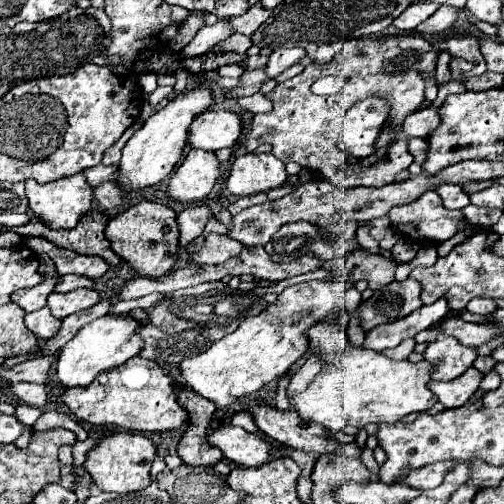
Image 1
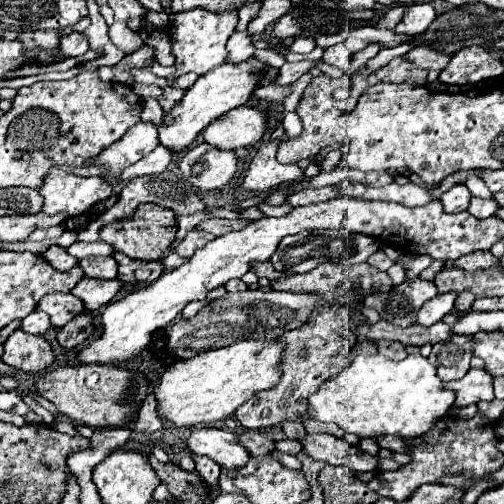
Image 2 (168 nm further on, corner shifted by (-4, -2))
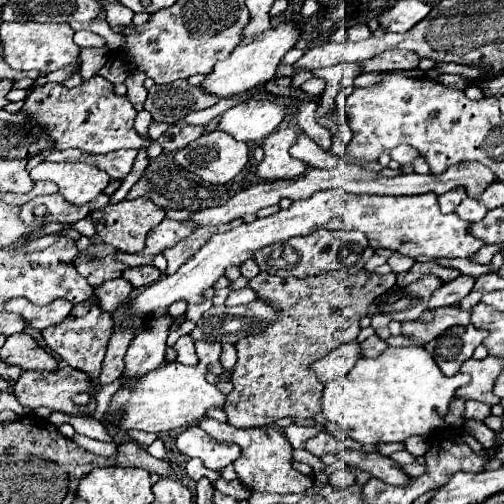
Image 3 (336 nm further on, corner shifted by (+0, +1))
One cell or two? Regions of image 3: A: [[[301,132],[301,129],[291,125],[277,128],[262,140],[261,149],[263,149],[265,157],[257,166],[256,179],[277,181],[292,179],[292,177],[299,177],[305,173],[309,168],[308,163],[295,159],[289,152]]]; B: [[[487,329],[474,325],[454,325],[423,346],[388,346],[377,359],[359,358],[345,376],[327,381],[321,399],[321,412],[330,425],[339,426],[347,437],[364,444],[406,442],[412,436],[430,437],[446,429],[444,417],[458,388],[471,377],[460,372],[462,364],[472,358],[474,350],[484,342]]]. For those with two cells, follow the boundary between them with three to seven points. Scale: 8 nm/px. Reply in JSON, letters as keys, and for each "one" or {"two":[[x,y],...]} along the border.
{"A":"one","B":{"two":[[423,346],[445,374],[452,375],[459,372]]}}

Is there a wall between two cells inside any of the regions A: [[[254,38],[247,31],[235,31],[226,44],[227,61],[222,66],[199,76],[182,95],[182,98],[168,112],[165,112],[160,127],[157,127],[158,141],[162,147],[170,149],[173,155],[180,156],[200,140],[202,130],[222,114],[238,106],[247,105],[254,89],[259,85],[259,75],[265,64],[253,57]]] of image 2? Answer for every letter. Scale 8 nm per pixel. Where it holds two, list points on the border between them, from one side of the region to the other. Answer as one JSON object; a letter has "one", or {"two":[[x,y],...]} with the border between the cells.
{"A":{"two":[[252,57],[239,64],[227,62]]}}

